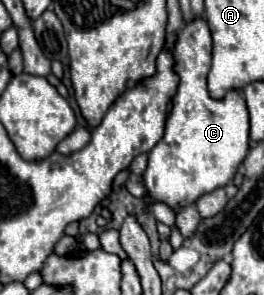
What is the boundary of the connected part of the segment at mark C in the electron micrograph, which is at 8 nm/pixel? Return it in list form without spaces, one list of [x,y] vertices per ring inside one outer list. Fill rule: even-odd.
[[[196,18],[188,22],[178,34],[174,48],[176,72],[180,76],[178,92],[172,98],[172,112],[166,120],[166,132],[162,140],[148,152],[148,164],[142,174],[146,188],[146,204],[168,204],[174,212],[184,202],[196,202],[202,194],[226,186],[238,166],[248,154],[248,108],[236,90],[230,90],[222,100],[214,100],[206,88],[206,74],[210,70],[212,36],[206,20]]]

